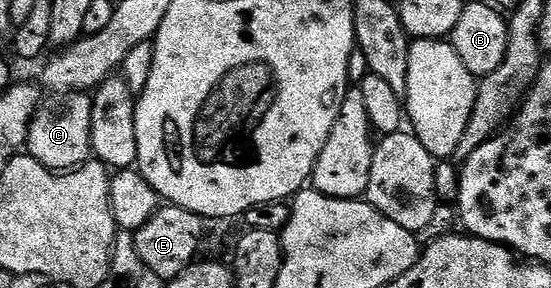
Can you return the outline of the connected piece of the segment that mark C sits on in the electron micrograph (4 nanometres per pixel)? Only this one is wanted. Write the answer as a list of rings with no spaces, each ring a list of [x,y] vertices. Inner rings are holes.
[[[85,91],[64,92],[41,105],[30,119],[28,155],[52,172],[69,172],[91,159],[92,99]]]

